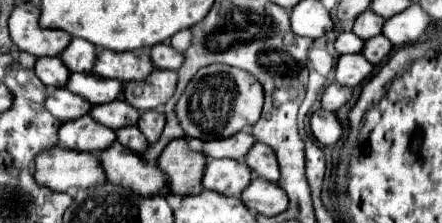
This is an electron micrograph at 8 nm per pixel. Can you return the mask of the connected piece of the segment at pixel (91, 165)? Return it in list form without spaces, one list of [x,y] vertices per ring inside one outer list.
[[[61,147],[37,155],[33,161],[33,177],[39,185],[47,185],[51,191],[69,191],[107,181],[97,157]]]

